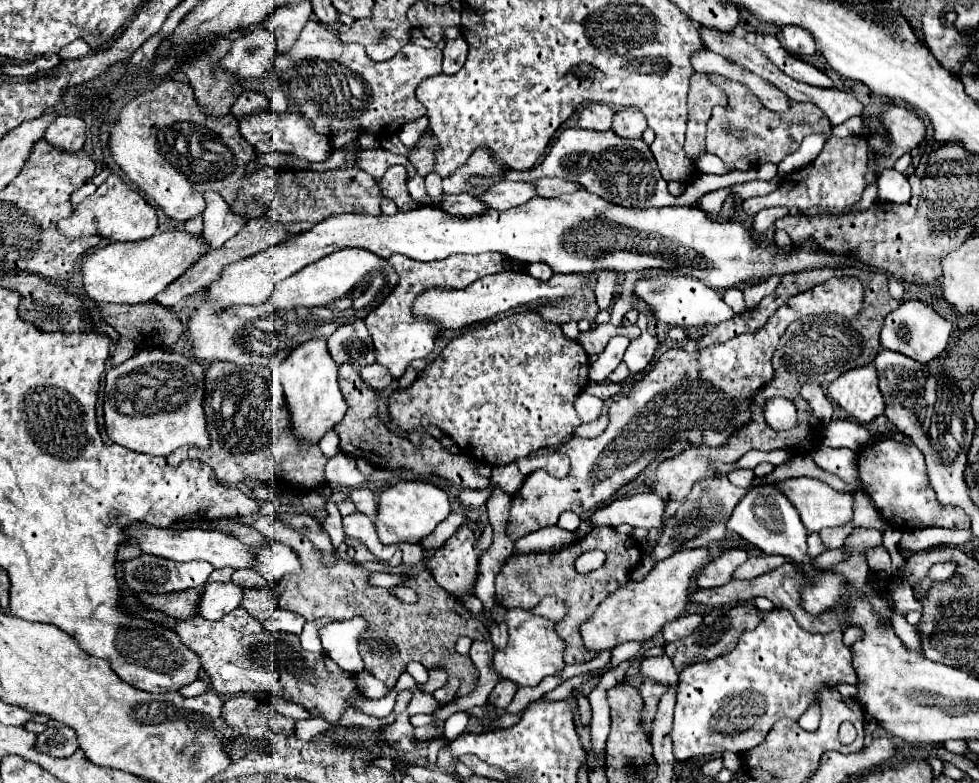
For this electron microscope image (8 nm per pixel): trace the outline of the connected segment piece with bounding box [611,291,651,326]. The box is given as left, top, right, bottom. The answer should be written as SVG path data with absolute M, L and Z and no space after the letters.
M629 291L629 293L621 293L615 299L615 303L611 307L611 323L615 323L615 326L621 326L625 313L631 311L631 309L643 311L643 313L649 313L651 315L651 307L647 307L647 303L643 303L633 291Z

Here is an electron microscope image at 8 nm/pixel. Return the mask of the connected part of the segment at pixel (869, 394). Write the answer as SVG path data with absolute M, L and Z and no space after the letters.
M873 365L843 373L829 385L829 395L861 425L885 413L885 401L877 387L877 371Z

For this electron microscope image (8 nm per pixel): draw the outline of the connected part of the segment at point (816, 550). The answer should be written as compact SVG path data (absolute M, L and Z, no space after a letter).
M818 533L810 534L807 538L807 544L809 546L807 552L812 559L817 557L826 550Z

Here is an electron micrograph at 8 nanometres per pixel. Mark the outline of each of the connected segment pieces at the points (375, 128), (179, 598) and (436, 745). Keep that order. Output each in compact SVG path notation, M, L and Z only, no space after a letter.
M307 21L307 25L303 27L299 39L295 41L295 45L293 45L287 53L283 53L283 55L275 55L275 57L271 59L271 63L269 63L269 69L271 69L277 77L281 77L283 83L287 83L287 95L289 95L289 99L293 101L295 109L297 109L301 115L305 115L305 117L313 123L313 129L319 131L321 135L329 135L329 137L331 137L331 135L335 135L337 131L345 129L345 131L371 133L371 135L375 135L375 137L379 137L379 139L381 139L383 135L395 135L405 123L415 121L415 119L419 119L419 117L425 115L425 107L415 99L415 89L417 89L417 85L419 85L425 77L429 77L431 73L443 73L443 69L441 69L441 51L439 51L437 47L433 47L433 49L423 49L423 47L419 47L419 45L415 45L415 43L407 43L407 45L405 45L395 57L391 57L389 61L375 63L375 61L371 61L371 59L365 55L363 45L359 45L359 43L343 43L343 41L339 39L337 33L333 33L333 31L329 31L327 27L323 27L319 21Z
M193 587L191 591L179 591L179 593L163 593L163 595L151 595L141 593L141 601L153 609L159 609L175 619L193 619L197 617L197 603L203 593L203 587Z
M435 738L429 742L427 752L428 764L435 764L437 761L438 750L446 744L448 744L448 740L445 738Z

